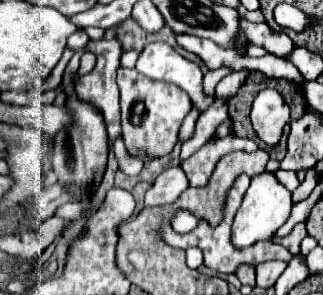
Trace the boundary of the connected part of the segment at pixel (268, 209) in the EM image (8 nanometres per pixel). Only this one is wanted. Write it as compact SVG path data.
M262 171L260 175L252 177L252 183L234 217L232 243L238 247L248 247L260 239L272 237L278 231L278 227L282 227L288 221L290 209L292 209L292 193L276 179L272 171Z

